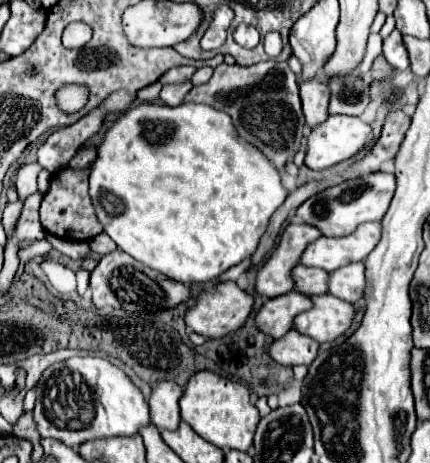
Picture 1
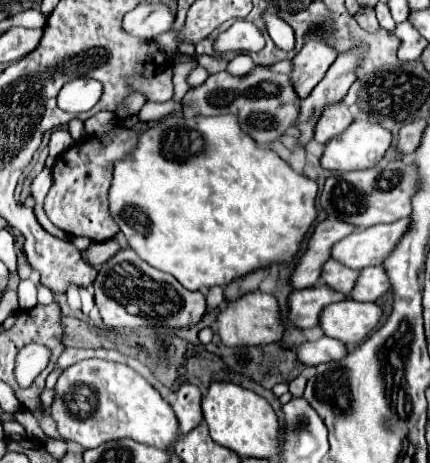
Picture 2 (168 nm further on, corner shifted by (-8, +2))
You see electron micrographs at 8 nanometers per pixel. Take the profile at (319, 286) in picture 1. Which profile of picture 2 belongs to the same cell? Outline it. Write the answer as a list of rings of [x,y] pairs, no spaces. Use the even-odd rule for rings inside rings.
[[[328,260],[324,266],[322,266],[322,274],[320,274],[320,280],[328,286],[328,288],[332,288],[332,290],[336,290],[336,292],[340,292],[340,294],[350,294],[350,290],[352,290],[352,282],[356,282],[356,274],[358,274],[358,270],[350,270],[350,268],[346,268],[346,266],[342,266],[340,262],[336,262],[336,260]]]

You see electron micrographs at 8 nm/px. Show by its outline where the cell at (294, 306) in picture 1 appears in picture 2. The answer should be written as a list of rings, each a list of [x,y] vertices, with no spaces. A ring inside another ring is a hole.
[[[316,284],[316,286],[304,288],[304,290],[294,290],[288,296],[288,320],[300,330],[312,328],[318,324],[320,310],[342,298],[346,298],[346,296],[336,294],[334,290],[330,290],[324,284]]]

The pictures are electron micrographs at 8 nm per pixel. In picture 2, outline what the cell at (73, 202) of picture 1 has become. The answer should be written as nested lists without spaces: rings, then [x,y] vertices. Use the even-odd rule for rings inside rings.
[[[114,128],[102,136],[84,136],[82,142],[76,142],[76,146],[72,146],[64,154],[60,154],[60,158],[56,158],[56,164],[52,168],[54,184],[44,202],[44,210],[54,226],[64,230],[68,236],[86,236],[94,242],[104,242],[104,240],[114,238],[114,234],[118,232],[118,226],[116,222],[112,222],[108,214],[108,186],[112,180],[112,166],[116,160],[124,158],[128,152],[136,148],[136,138],[138,138],[138,132],[134,130]]]

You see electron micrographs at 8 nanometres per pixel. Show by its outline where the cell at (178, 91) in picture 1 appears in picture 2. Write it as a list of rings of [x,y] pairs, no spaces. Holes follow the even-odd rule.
[[[172,68],[162,70],[160,74],[156,74],[156,78],[152,78],[152,82],[144,82],[144,86],[140,86],[140,92],[154,102],[168,102],[174,96],[174,84],[172,84]]]

